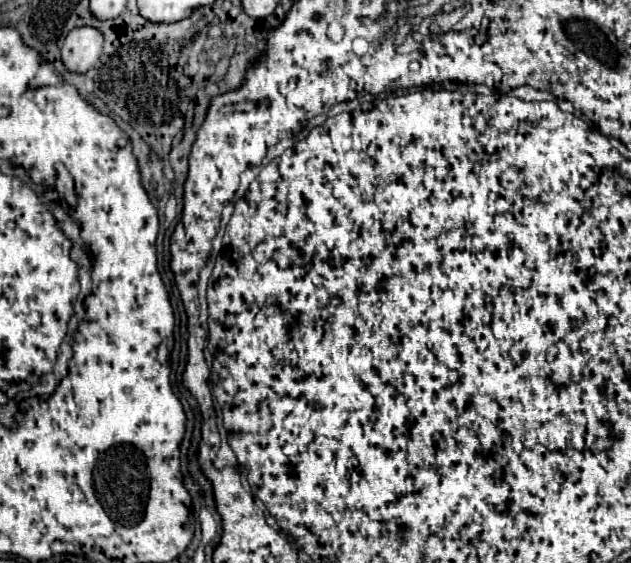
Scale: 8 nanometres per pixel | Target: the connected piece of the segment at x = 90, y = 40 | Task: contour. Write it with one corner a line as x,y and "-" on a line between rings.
94,27
70,31
62,45
62,63
70,73
86,73
100,59
104,37

